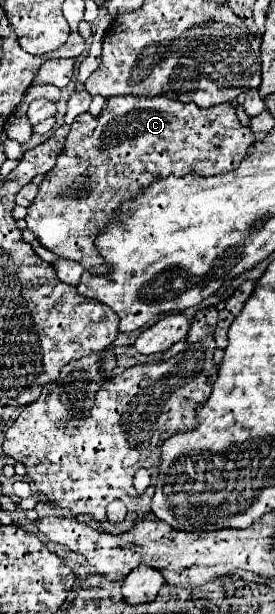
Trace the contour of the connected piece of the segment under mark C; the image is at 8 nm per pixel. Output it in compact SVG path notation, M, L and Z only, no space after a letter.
M168 97L106 99L106 105L98 117L82 113L74 119L64 143L64 153L60 153L54 169L48 171L44 175L44 181L38 185L38 195L28 207L24 221L36 235L36 239L52 253L74 259L82 267L92 269L92 273L104 273L106 265L100 261L100 255L94 249L94 239L106 225L106 221L112 219L112 213L120 207L122 201L140 195L152 181L168 177L170 173L180 177L190 171L200 175L218 175L232 171L248 153L252 141L252 131L238 121L236 109L230 103L202 109L194 103L180 103Z

